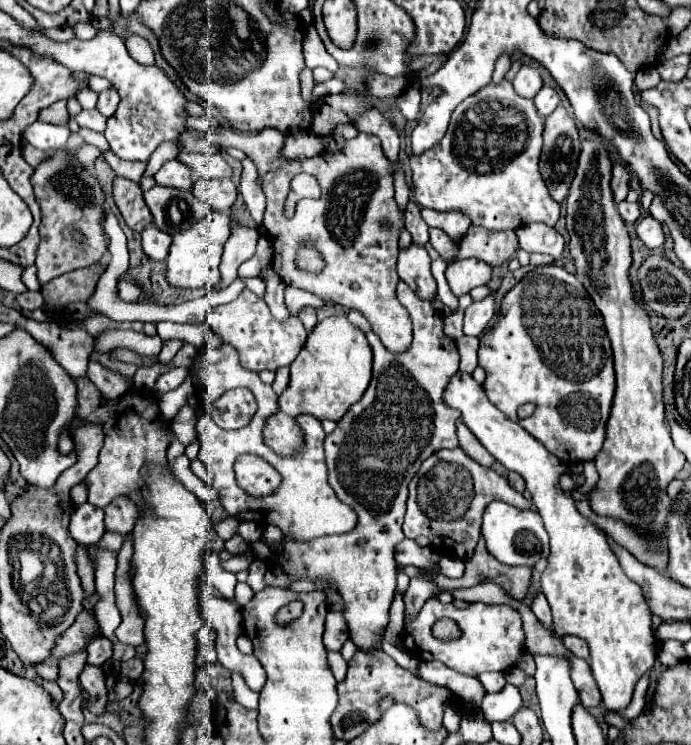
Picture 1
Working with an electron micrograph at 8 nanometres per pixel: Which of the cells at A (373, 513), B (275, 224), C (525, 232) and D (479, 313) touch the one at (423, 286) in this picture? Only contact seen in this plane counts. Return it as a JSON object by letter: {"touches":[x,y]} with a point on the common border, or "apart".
{"A":{"touches":[413,291]},"B":{"touches":[396,266]},"C":"apart","D":"apart"}

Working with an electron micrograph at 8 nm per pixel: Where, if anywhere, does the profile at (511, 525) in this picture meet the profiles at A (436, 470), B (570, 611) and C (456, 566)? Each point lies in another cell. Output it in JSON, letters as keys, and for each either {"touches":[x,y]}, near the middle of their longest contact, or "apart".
{"A":{"touches":[506,502]},"B":{"touches":[546,532]},"C":"apart"}

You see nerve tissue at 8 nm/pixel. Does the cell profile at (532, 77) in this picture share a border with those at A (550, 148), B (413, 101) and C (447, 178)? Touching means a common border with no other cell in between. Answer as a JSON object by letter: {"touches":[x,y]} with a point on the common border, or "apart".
{"A":"apart","B":"apart","C":{"touches":[518,94]}}

